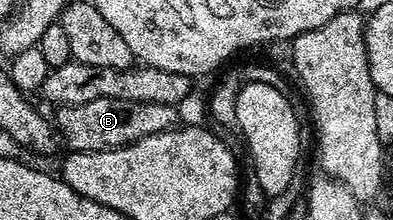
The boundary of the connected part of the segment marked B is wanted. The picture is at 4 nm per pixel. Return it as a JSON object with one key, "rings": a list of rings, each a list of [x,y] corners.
{"rings":[[[93,99],[93,103],[58,106],[57,133],[62,144],[73,153],[88,153],[102,149],[120,149],[143,137],[155,135],[180,124],[180,110],[165,103],[141,103],[125,99]]]}

